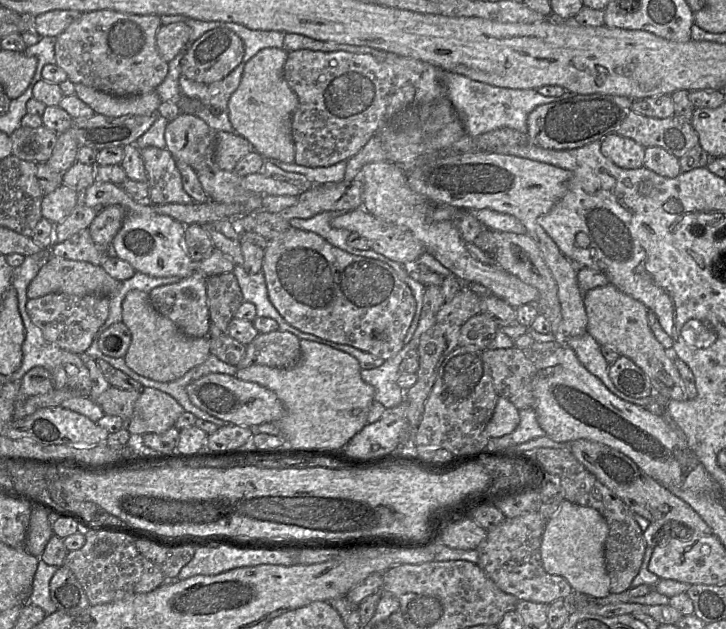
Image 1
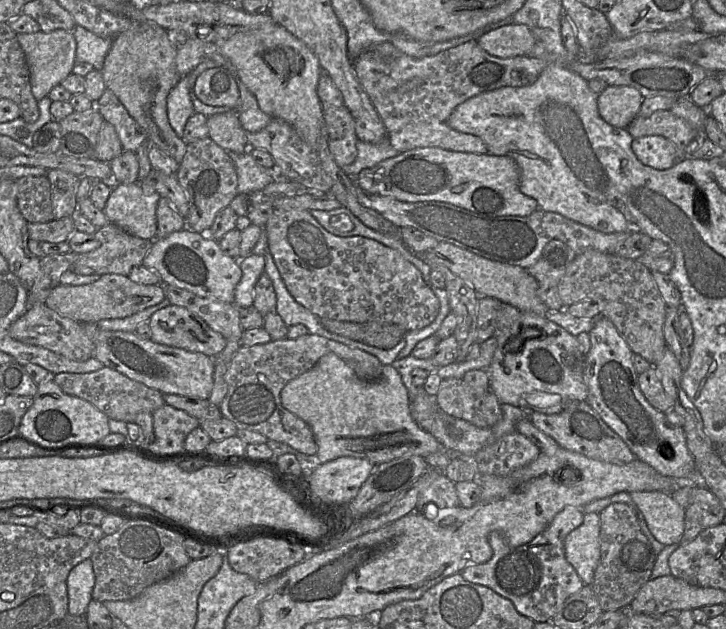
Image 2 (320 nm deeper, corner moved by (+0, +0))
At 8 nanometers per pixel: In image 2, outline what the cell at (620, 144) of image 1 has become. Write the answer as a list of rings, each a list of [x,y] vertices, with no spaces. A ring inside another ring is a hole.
[[[662,136],[634,138],[631,149],[642,164],[656,170],[668,169],[679,160],[674,144]]]

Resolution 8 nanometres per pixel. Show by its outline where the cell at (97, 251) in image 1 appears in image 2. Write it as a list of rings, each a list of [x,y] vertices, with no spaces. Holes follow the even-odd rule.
[[[112,223],[98,228],[94,236],[100,243],[100,246],[87,253],[78,253],[77,261],[70,268],[76,274],[122,274],[128,276],[133,267],[142,264],[143,259],[151,249],[155,240],[139,238]]]

